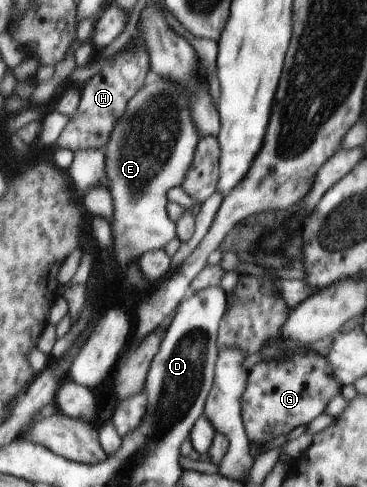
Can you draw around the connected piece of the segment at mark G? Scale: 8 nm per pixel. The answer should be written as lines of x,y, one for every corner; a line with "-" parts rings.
318,353
288,355
277,362
260,362
248,371
247,388
242,399
243,429
247,441
264,445
278,435
294,435
296,427
306,426
322,409
330,397
340,393
338,381
332,379
327,359

